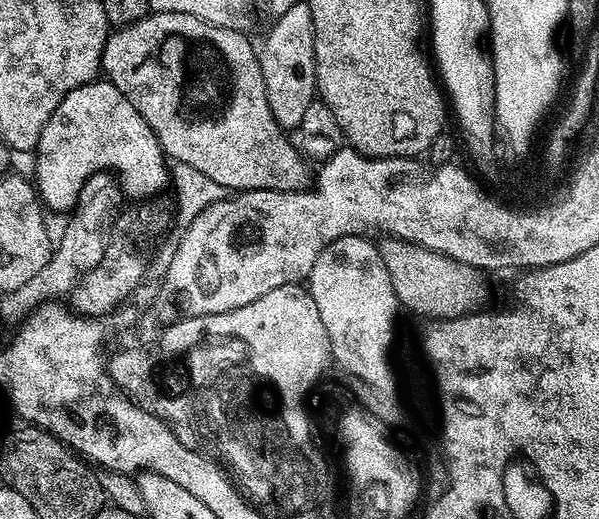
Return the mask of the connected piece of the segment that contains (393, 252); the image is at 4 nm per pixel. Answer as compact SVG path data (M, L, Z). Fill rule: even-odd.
M386 237L377 242L378 253L382 256L384 267L392 279L392 287L398 296L399 306L403 310L411 309L419 313L425 319L441 319L447 321L453 317L462 317L466 313L473 313L479 308L482 296L486 293L486 281L479 270L473 269L459 261L453 261L451 257L445 257L443 253L433 253L430 249L420 247L411 241L402 241L398 237Z

